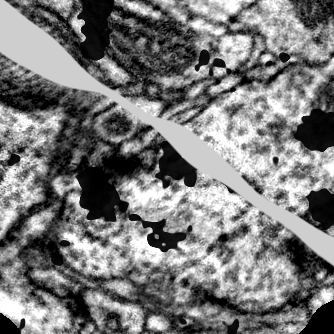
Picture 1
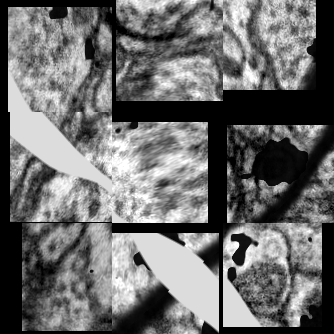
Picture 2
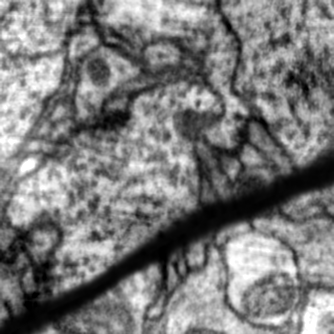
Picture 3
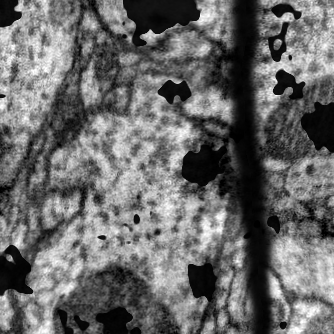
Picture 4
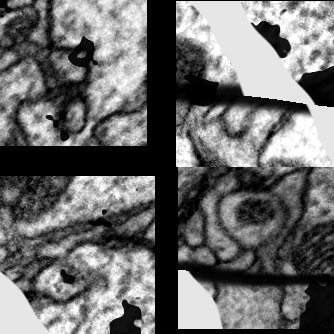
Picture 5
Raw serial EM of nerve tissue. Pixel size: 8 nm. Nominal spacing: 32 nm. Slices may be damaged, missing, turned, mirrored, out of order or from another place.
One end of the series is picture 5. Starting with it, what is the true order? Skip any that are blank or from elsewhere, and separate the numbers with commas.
5, 4, 2, 3, 1

